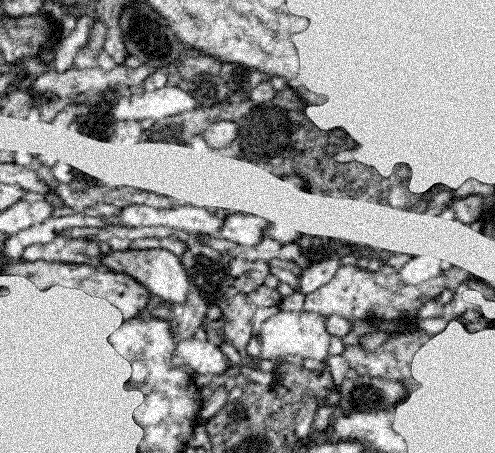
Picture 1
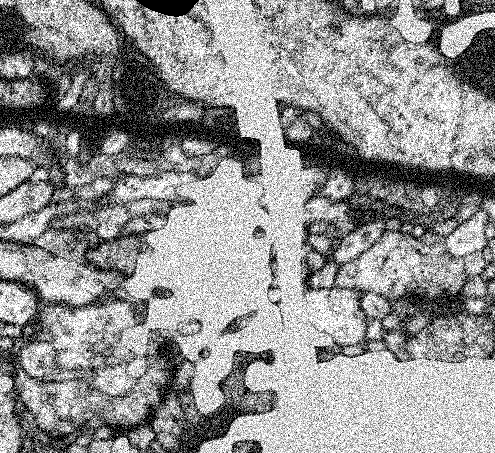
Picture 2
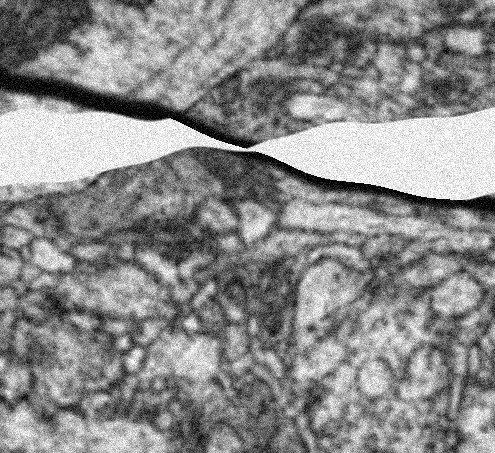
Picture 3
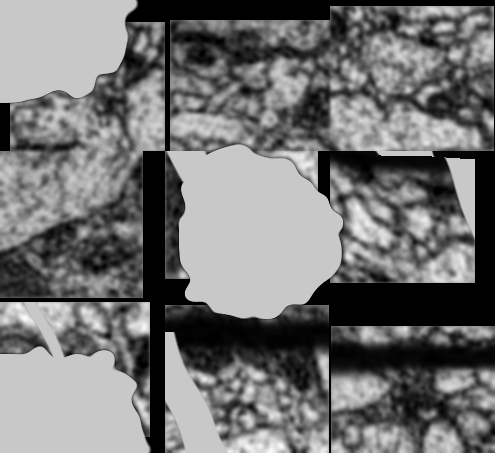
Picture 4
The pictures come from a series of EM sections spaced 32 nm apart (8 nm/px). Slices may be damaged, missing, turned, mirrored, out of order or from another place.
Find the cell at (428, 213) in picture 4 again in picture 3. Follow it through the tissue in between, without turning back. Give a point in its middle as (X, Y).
(89, 251)

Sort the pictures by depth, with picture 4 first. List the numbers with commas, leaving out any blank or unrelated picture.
4, 3, 1, 2

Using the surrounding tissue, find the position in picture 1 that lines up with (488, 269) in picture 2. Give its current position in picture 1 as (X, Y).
(443, 294)

